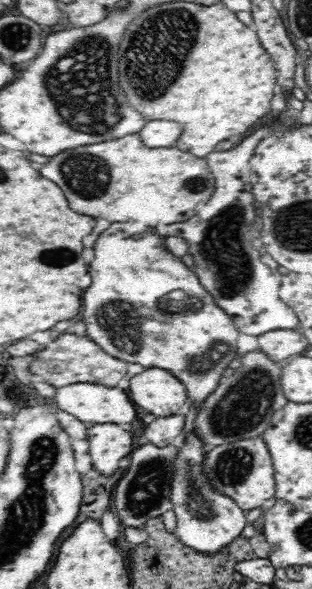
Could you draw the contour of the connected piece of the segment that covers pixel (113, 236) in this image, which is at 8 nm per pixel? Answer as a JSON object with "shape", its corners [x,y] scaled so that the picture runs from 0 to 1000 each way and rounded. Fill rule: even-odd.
{"shape":[[[365,377],[301,414],[301,441],[282,455],[295,486],[269,496],[269,543],[282,572],[333,591],[346,603],[462,625],[506,621],[554,632],[603,660],[603,674],[625,679],[638,696],[651,676],[699,657],[712,640],[760,615],[766,560],[744,538],[641,482],[641,472],[603,455],[577,436],[538,424],[526,401],[494,387]]]}

